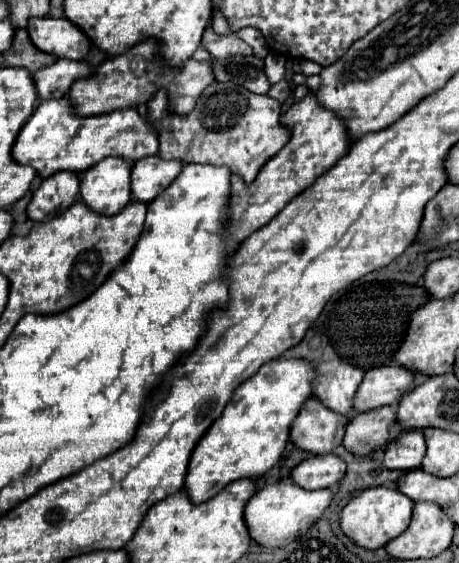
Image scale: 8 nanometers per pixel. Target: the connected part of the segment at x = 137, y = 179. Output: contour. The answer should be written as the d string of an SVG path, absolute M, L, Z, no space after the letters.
M158 155L140 159L132 167L132 199L144 199L146 203L156 199L180 173L180 161L164 161Z

